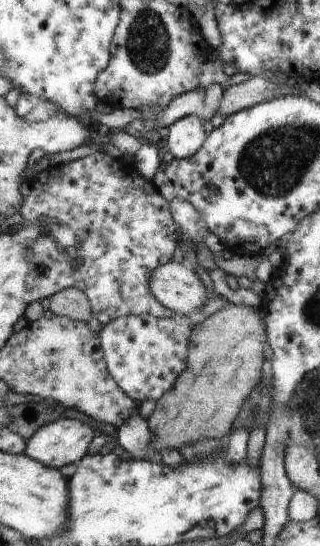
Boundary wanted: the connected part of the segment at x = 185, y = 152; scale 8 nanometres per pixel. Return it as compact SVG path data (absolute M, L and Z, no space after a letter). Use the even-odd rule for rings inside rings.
M185 116L172 123L165 139L175 158L190 158L197 154L205 141L204 120L199 116Z

